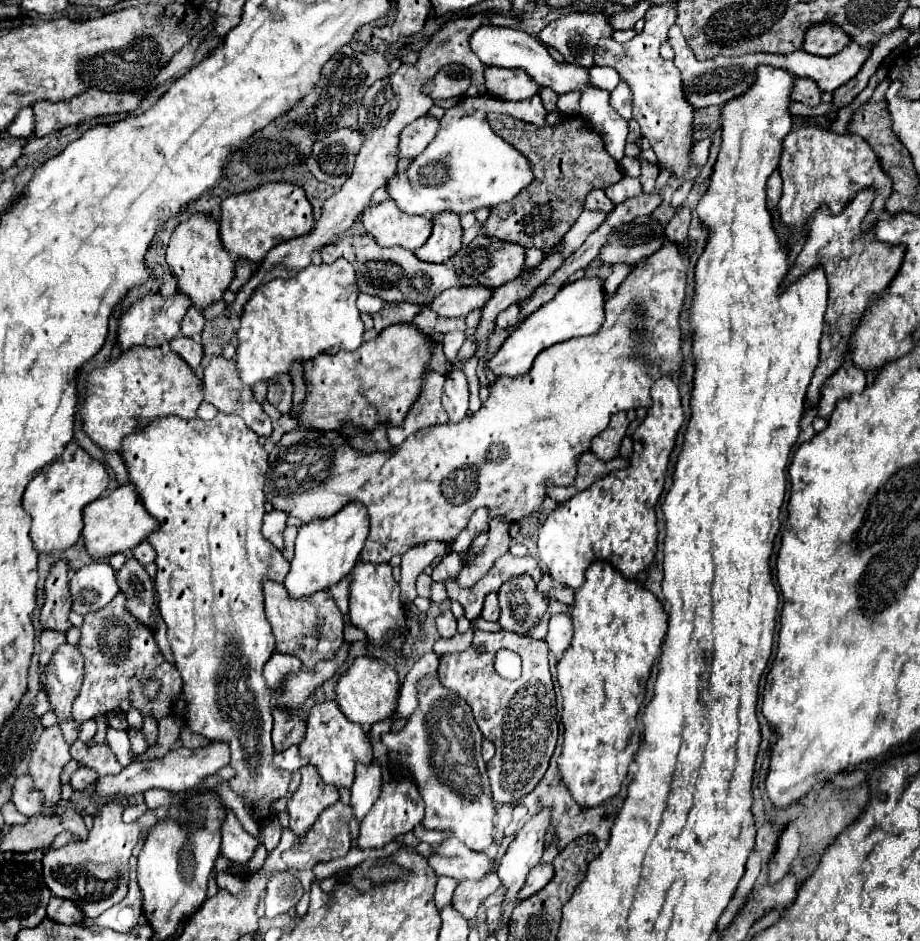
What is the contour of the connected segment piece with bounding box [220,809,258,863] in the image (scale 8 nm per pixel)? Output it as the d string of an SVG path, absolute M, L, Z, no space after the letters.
M226 809L226 817L220 827L222 833L222 855L230 861L248 861L258 845L258 841L244 831L240 821L236 819L234 811Z

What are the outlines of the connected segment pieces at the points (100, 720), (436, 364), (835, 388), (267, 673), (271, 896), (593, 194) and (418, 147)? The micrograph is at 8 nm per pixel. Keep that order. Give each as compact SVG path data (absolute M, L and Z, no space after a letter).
M98 713L98 715L96 715L97 732L93 737L95 745L107 744L106 741L107 726L106 721L104 721L104 719L106 719L106 717L104 717L104 713Z
M438 343L436 349L434 349L432 361L430 361L430 369L438 371L438 373L442 373L442 375L448 375L448 373L452 371L452 365L446 361L446 357L444 357L444 353L442 353L442 343Z
M846 357L842 367L826 381L822 389L820 403L818 403L818 415L822 419L828 419L834 413L838 401L854 393L862 393L864 389L866 389L866 375L854 365L850 357Z
M276 651L274 657L264 667L264 679L272 691L278 691L278 689L282 689L282 681L288 675L298 673L298 671L302 671L300 659L296 659L292 655L282 655Z
M288 871L276 873L268 881L266 897L264 897L264 915L266 917L276 917L278 913L288 911L294 907L300 897L302 897L302 885L296 877L292 877Z
M596 189L596 191L590 191L586 201L584 201L584 209L588 211L602 211L602 213L610 213L614 209L612 201L606 197L604 191Z
M430 117L416 119L400 133L400 149L396 157L410 159L410 161L416 159L434 139L436 131L438 131L438 119L430 119Z

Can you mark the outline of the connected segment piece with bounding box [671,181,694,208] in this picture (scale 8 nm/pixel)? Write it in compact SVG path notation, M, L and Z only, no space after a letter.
M685 181L675 192L671 201L674 208L682 207L682 204L686 201L692 186L692 181Z

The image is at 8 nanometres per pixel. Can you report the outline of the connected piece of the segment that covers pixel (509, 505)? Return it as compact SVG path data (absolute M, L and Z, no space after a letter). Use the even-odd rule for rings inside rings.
M666 241L660 251L656 251L654 255L650 255L648 259L640 261L630 275L626 277L626 281L618 287L618 291L604 303L604 325L596 331L596 335L592 337L578 337L576 341L562 341L560 345L552 345L552 349L544 349L544 353L540 353L540 357L536 357L532 369L524 375L524 377L500 377L492 387L490 387L490 397L482 403L482 407L472 415L466 417L460 423L444 423L444 425L436 425L436 427L428 427L422 429L420 433L414 433L412 437L408 437L400 447L394 447L390 451L374 451L374 453L362 453L354 447L350 447L348 439L338 433L338 431L320 431L320 429L304 429L304 425L296 425L292 431L288 431L280 443L274 445L272 453L270 453L270 467L266 473L266 485L264 485L264 493L266 499L272 503L274 509L284 511L288 515L294 515L298 519L302 519L302 523L308 523L316 517L324 517L324 515L332 515L332 511L340 511L342 507L346 507L352 501L360 501L370 515L370 537L366 541L366 547L362 549L360 559L364 563L388 563L392 555L404 555L410 547L426 543L426 541L444 541L444 543L452 543L456 539L456 535L468 525L472 513L478 507L486 507L490 509L492 517L508 517L508 519L522 519L528 517L530 513L534 513L536 509L540 509L544 497L546 497L546 489L548 485L572 485L572 481L578 475L578 459L590 451L592 439L606 429L608 425L608 417L616 411L628 411L628 409L638 409L638 407L650 407L652 399L650 399L650 385L660 379L660 377L668 377L668 375L678 375L682 365L684 365L684 353L682 353L682 331L680 331L680 315L684 309L684 301L686 301L686 285L688 285L688 255L682 255L680 249ZM300 467L318 467L320 473L324 475L322 483L318 483L314 487L314 479L298 479L298 471Z

